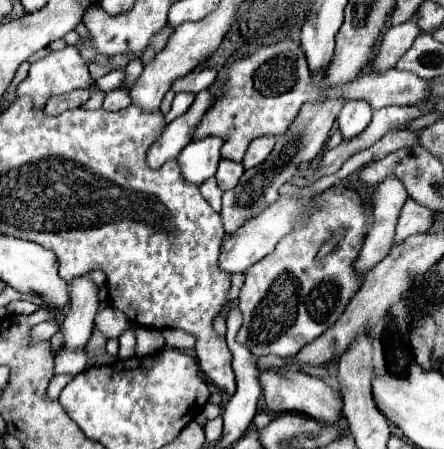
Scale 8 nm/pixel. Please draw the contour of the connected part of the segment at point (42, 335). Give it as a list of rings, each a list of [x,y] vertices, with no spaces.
[[[51,321],[39,323],[39,325],[35,325],[35,327],[31,329],[31,341],[33,341],[33,343],[49,341],[57,331],[59,331],[59,325],[57,325],[57,323],[51,323]]]

